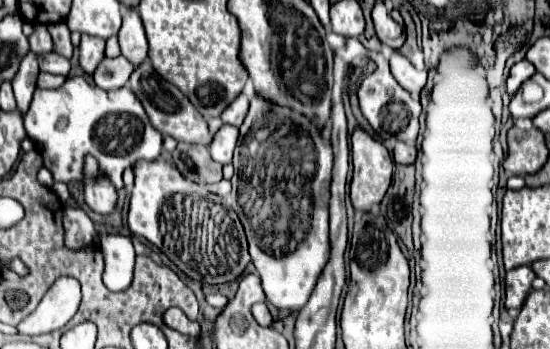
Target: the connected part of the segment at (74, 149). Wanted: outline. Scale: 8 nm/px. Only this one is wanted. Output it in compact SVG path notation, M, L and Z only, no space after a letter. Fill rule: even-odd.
M68 77L62 87L58 89L36 89L30 109L24 115L24 127L32 141L40 143L44 147L42 157L44 165L52 171L54 181L70 183L70 181L82 181L82 157L86 153L94 153L98 161L102 161L102 171L110 177L116 189L122 189L122 171L126 167L132 167L138 159L158 159L162 151L162 133L158 133L150 121L148 115L134 95L130 87L120 87L114 91L104 91L96 85L90 85L84 77Z

